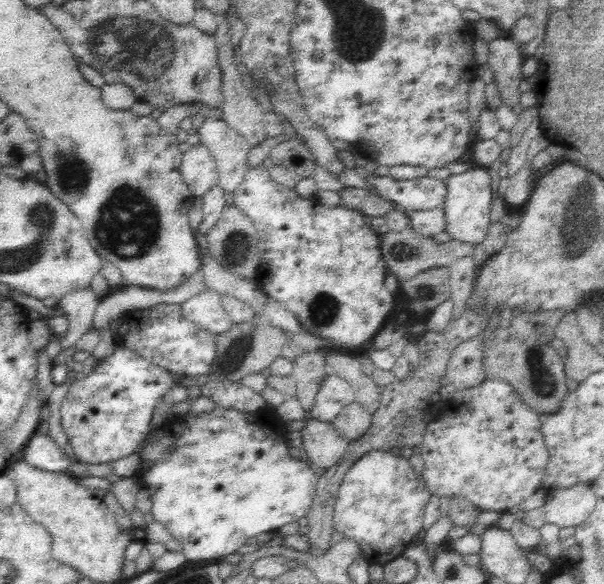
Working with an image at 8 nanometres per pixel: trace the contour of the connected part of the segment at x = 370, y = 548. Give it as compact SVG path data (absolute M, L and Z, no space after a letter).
M370 451L351 467L341 482L334 505L334 530L355 541L369 565L385 565L403 555L406 548L416 540L423 528L425 507L431 495L405 455L396 457L390 451Z

